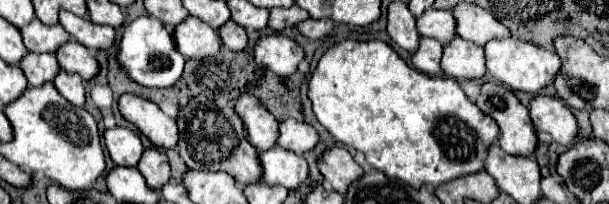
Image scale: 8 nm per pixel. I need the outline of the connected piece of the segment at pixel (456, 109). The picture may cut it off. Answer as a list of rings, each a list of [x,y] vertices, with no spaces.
[[[346,39],[332,45],[318,61],[310,81],[308,99],[318,121],[346,147],[362,151],[366,161],[392,179],[400,179],[412,187],[426,183],[442,185],[460,175],[476,173],[484,165],[488,143],[496,141],[498,127],[484,115],[460,89],[452,77],[430,77],[406,65],[404,59],[384,41]]]

